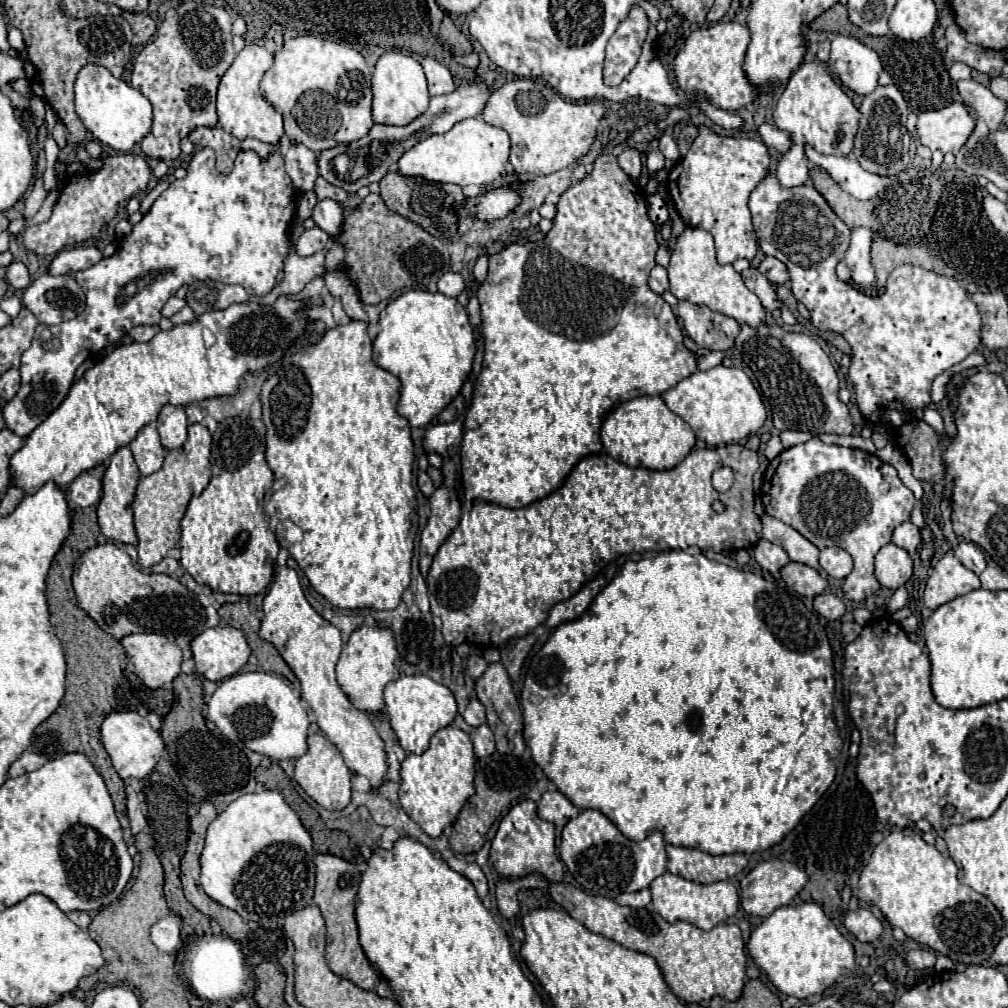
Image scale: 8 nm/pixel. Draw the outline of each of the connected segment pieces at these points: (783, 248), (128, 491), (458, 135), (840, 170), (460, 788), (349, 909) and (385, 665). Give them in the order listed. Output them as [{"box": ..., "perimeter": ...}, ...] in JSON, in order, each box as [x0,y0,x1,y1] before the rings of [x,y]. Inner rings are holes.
[{"box":[749,175,981,417],"perimeter":[[[769,175],[751,193],[749,209],[759,237],[759,247],[765,251],[765,255],[777,257],[779,261],[787,263],[787,269],[791,271],[791,291],[797,301],[805,303],[805,307],[809,309],[811,323],[821,331],[835,331],[843,335],[851,345],[853,355],[849,365],[849,379],[855,387],[855,399],[863,417],[869,417],[877,405],[885,405],[891,401],[899,401],[903,403],[903,407],[887,409],[897,409],[901,413],[927,407],[931,403],[933,379],[979,349],[981,315],[975,303],[969,299],[967,291],[953,277],[945,277],[915,265],[901,265],[895,267],[888,277],[885,292],[889,293],[877,297],[865,295],[863,291],[839,281],[835,275],[835,265],[843,259],[847,251],[851,229],[831,211],[827,201],[817,193],[811,183],[795,187],[795,191],[787,191],[779,187],[775,175]]]},{"box":[97,447,141,543],"perimeter":[[[121,447],[109,461],[109,467],[105,469],[103,475],[103,497],[101,503],[97,505],[97,517],[99,517],[99,527],[101,533],[107,539],[113,539],[117,543],[137,543],[137,535],[135,535],[135,527],[133,527],[133,511],[131,511],[131,503],[135,497],[135,487],[139,481],[141,473],[139,467],[129,451],[129,447]]]},{"box":[397,117,509,185],"perimeter":[[[481,117],[455,123],[447,133],[431,135],[411,147],[399,161],[397,171],[401,175],[415,175],[439,183],[455,185],[485,185],[495,181],[509,163],[509,135],[505,129],[495,127]]]},{"box":[805,145,889,201],"perimeter":[[[805,145],[805,157],[807,161],[825,169],[843,191],[863,201],[875,197],[889,183],[889,179],[879,179],[879,175],[871,175],[869,171],[863,171],[863,167],[859,167],[859,163],[855,163],[855,159],[851,157],[823,155],[817,153],[811,145]]]},{"box":[399,725,495,837],"perimeter":[[[487,725],[475,729],[473,737],[463,733],[457,727],[445,727],[435,733],[431,739],[431,747],[423,755],[409,755],[401,765],[401,789],[399,801],[405,813],[429,835],[439,837],[449,825],[455,823],[459,811],[467,803],[471,795],[475,795],[475,755],[489,757],[495,753],[493,733]],[[473,739],[473,743],[471,743]]]},{"box":[313,855,379,991],"perimeter":[[[317,855],[315,869],[317,869],[317,883],[315,883],[313,901],[319,905],[327,923],[327,951],[325,951],[327,965],[335,975],[345,977],[353,981],[357,987],[371,991],[379,983],[379,973],[371,967],[371,963],[367,961],[359,945],[357,923],[355,923],[355,913],[353,913],[357,889],[361,883],[361,873],[357,871],[355,865],[335,855]]]},{"box":[337,625,399,717],"perimeter":[[[361,625],[353,635],[349,637],[341,659],[337,663],[337,681],[341,689],[347,693],[349,701],[355,705],[355,709],[381,717],[385,703],[383,703],[383,689],[389,681],[395,681],[399,677],[399,653],[395,649],[395,639],[387,627],[373,629],[369,625]]]}]

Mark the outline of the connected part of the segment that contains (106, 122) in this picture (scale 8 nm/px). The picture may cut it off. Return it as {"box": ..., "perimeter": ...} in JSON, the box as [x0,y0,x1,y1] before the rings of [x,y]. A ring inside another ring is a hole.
{"box":[75,65,153,151],"perimeter":[[[85,65],[77,73],[75,81],[75,111],[87,131],[103,145],[115,151],[131,151],[137,141],[141,141],[147,131],[151,131],[153,113],[149,99],[137,89],[129,87],[123,79],[111,75],[109,69],[101,65]]]}

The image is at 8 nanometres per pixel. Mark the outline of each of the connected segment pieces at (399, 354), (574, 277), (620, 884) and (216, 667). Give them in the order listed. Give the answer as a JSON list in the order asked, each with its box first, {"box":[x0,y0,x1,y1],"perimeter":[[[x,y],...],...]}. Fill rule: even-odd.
[{"box":[373,289,474,427],"perimeter":[[[411,289],[393,299],[379,317],[379,335],[373,341],[373,361],[381,369],[399,377],[401,399],[397,405],[397,413],[405,417],[411,427],[425,427],[453,401],[471,371],[474,357],[473,329],[469,325],[467,311],[459,305],[457,299],[439,293],[429,293],[423,289]]]},{"box":[459,155,697,507],"perimeter":[[[599,155],[595,159],[593,171],[583,181],[579,181],[561,195],[553,229],[545,235],[543,241],[509,245],[503,251],[489,257],[487,279],[481,283],[477,291],[481,305],[481,319],[483,319],[481,327],[483,327],[485,357],[483,357],[483,369],[475,381],[471,407],[463,423],[463,443],[459,451],[465,499],[469,501],[479,499],[487,503],[497,503],[501,507],[527,507],[533,501],[547,497],[565,481],[567,473],[571,471],[571,467],[575,467],[579,459],[591,453],[599,453],[603,449],[599,439],[599,429],[605,415],[613,407],[639,395],[663,395],[667,389],[675,387],[675,383],[697,371],[697,357],[683,345],[683,333],[681,327],[677,325],[677,317],[673,315],[673,309],[669,307],[669,303],[665,303],[661,295],[653,293],[647,285],[649,273],[655,267],[657,247],[659,247],[657,225],[649,219],[645,195],[637,189],[637,185],[629,179],[629,175],[617,165],[617,157]],[[577,235],[583,237],[581,247],[575,243]]]},{"box":[561,809,667,899],"perimeter":[[[593,809],[581,811],[563,827],[561,859],[583,891],[609,899],[625,891],[649,887],[655,877],[665,873],[667,865],[665,841],[659,831],[647,835],[643,841],[629,841],[601,811]]]},{"box":[189,625,251,681],"perimeter":[[[229,625],[203,631],[191,639],[189,647],[197,673],[209,681],[221,681],[239,673],[251,655],[245,635]]]}]

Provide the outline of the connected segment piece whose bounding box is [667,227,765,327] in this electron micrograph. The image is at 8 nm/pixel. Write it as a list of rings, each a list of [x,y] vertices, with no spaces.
[[[687,227],[681,237],[671,247],[671,263],[667,267],[671,293],[677,299],[685,299],[693,305],[707,305],[709,309],[733,317],[739,325],[759,327],[765,323],[765,309],[755,293],[751,293],[741,275],[733,269],[733,265],[719,265],[715,259],[713,237],[703,229]]]

